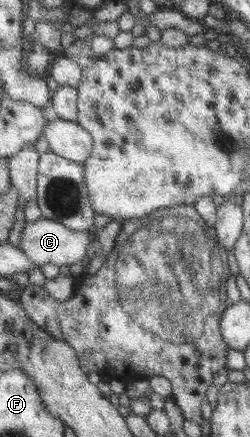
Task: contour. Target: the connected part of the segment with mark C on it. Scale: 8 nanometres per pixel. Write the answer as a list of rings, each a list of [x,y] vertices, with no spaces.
[[[41,217],[37,221],[25,223],[19,248],[38,267],[46,263],[57,267],[70,266],[85,259],[91,239],[91,230],[72,230],[61,222]]]

